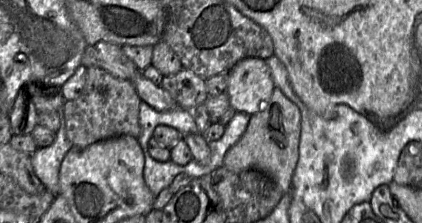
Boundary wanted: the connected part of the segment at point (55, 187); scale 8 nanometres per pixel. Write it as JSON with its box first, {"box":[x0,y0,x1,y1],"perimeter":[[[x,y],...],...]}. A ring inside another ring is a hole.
{"box":[30,109,72,197],"perimeter":[[[63,109],[58,110],[59,129],[54,142],[44,148],[37,148],[30,156],[33,171],[46,190],[54,197],[59,194],[59,171],[61,163],[72,145],[66,135]]]}

